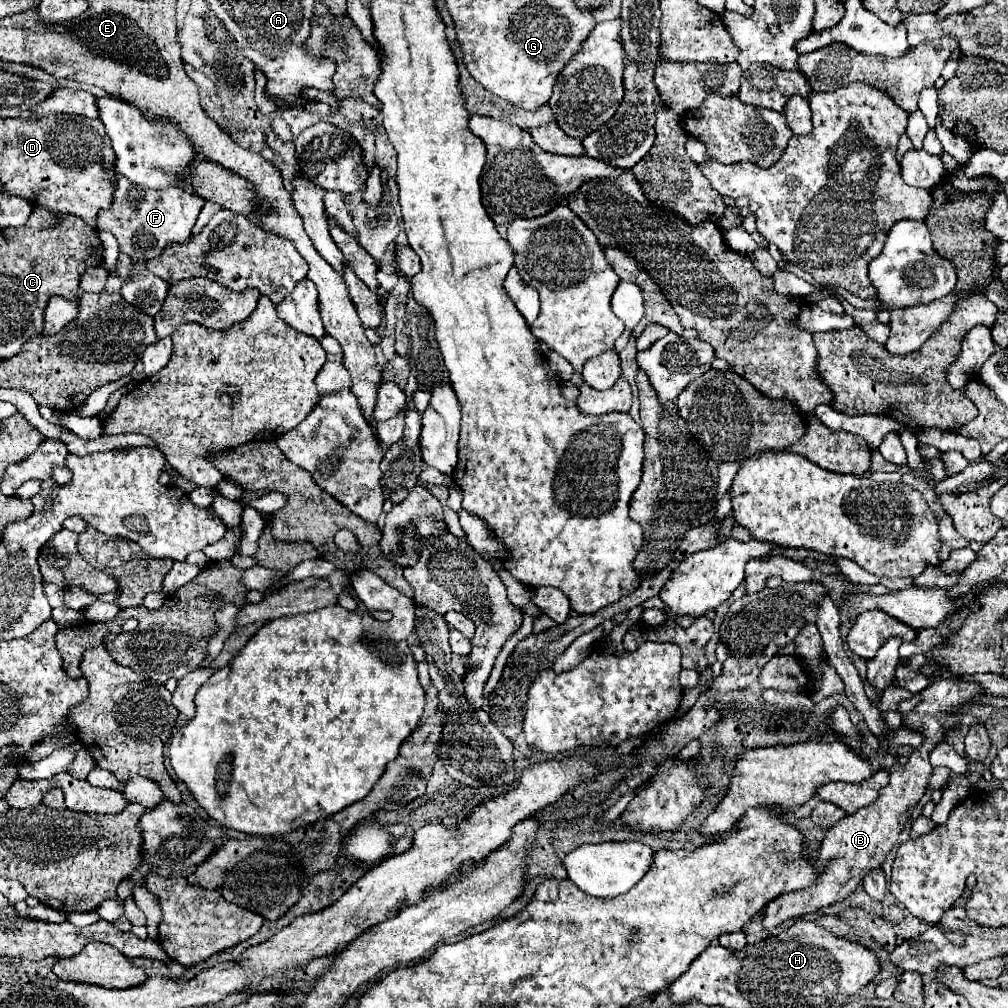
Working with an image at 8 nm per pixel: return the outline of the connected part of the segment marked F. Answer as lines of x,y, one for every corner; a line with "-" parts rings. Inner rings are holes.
119,178
113,204
99,212
97,228
109,230
117,242
119,250
125,252
135,262
147,262
167,244
181,244
191,240
191,228
195,226
197,214
201,212
205,200
197,194
189,194
181,188
163,188
163,190
147,190
147,188
135,188
129,180

